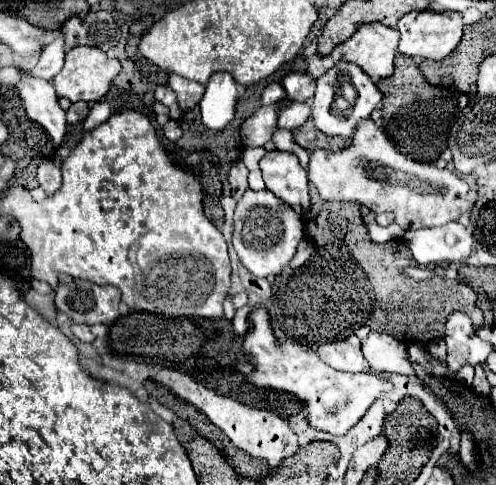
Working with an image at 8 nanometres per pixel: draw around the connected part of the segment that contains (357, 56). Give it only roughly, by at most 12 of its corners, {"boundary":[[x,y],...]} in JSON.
{"boundary":[[361,25],[329,55],[311,57],[317,79],[351,61],[373,79],[393,75],[399,31]]}

